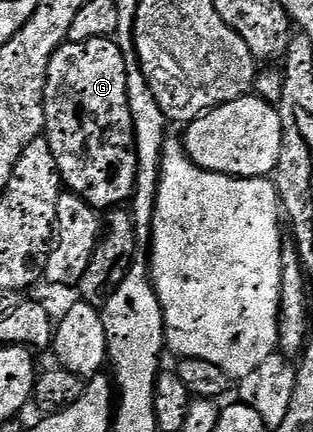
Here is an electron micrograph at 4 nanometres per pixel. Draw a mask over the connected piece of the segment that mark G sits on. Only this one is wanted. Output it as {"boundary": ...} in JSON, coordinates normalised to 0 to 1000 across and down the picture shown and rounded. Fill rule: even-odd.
{"boundary":[[[326,83],[323,88],[284,88],[281,93],[230,93],[192,102],[188,113],[163,130],[150,155],[144,208],[137,211],[137,252],[144,255],[144,319],[157,329],[157,347],[169,347],[173,373],[182,375],[182,394],[198,428],[227,444],[243,444],[262,463],[307,486],[367,486],[422,461],[431,442],[431,407],[444,400],[444,368],[431,345],[431,294],[412,255],[412,227],[406,225],[406,150],[393,141],[393,118],[380,113],[364,90]]]}

